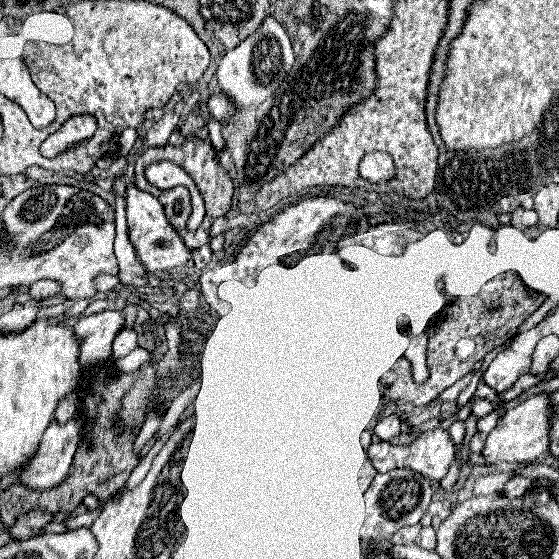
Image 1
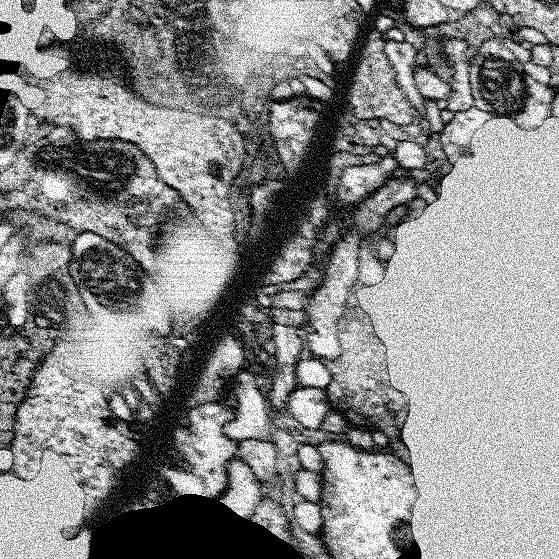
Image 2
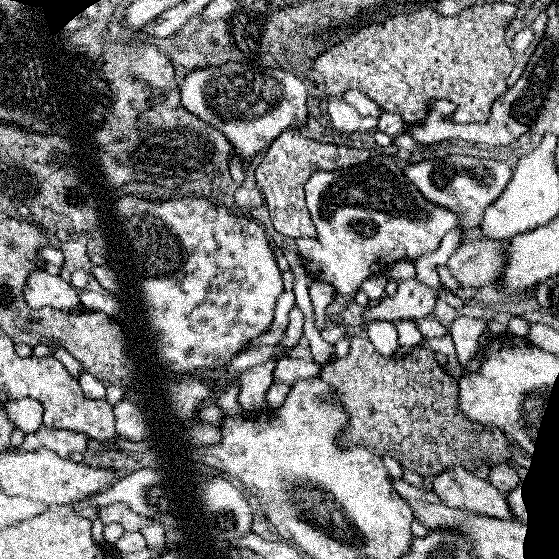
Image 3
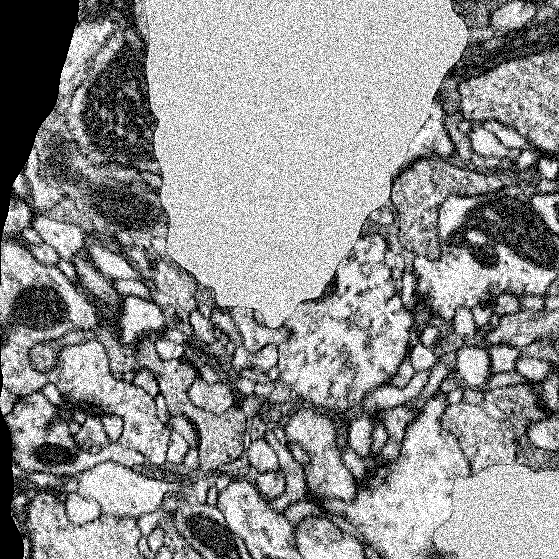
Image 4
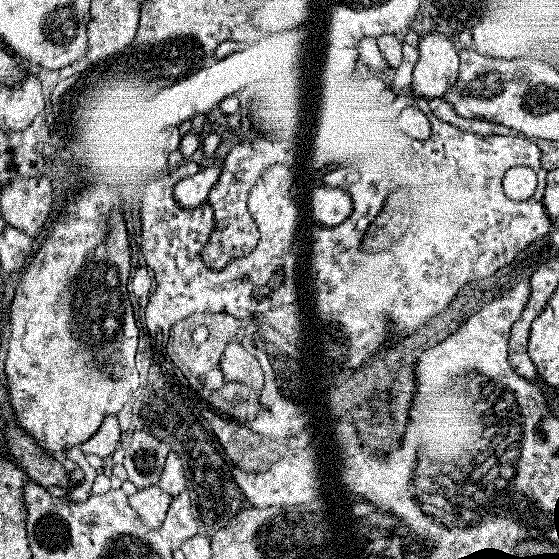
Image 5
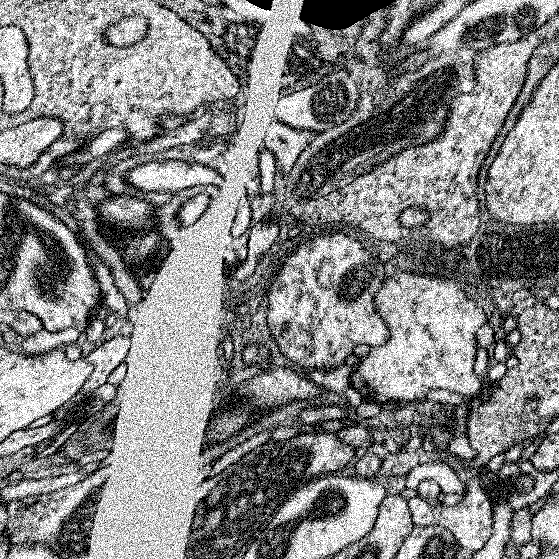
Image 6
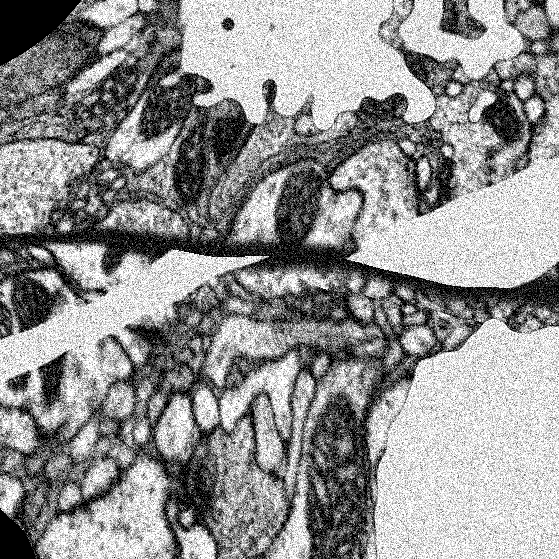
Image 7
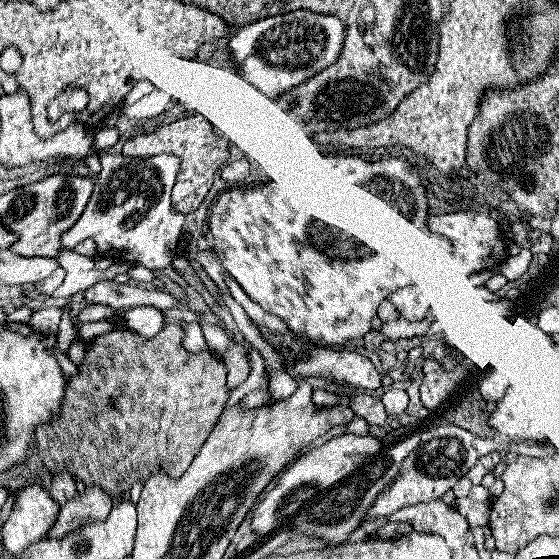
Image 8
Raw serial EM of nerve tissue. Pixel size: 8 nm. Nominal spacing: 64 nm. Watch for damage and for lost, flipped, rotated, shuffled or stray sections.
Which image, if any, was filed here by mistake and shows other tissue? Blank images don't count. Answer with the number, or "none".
5

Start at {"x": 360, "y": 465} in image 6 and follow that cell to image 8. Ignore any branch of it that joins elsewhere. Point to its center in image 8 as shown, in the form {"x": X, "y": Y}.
{"x": 394, "y": 401}

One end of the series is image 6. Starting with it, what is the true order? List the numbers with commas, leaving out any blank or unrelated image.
6, 1, 7, 2, 8, 3, 4

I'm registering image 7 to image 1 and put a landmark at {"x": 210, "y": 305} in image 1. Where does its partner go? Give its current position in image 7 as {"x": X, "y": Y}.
{"x": 247, "y": 282}

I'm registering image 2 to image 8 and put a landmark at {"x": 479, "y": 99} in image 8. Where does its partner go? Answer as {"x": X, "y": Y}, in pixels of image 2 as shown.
{"x": 165, "y": 97}

